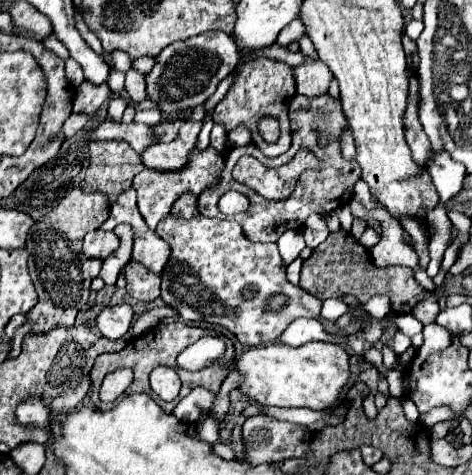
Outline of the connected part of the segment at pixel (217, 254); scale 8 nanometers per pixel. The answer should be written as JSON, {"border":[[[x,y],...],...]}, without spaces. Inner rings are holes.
{"border":[[[169,213],[165,219],[161,219],[155,233],[171,247],[169,263],[165,265],[161,273],[161,299],[169,307],[177,309],[185,321],[207,321],[207,323],[221,325],[229,329],[239,339],[241,345],[247,345],[247,347],[275,341],[289,327],[289,323],[293,323],[299,317],[317,319],[323,325],[323,329],[331,335],[347,337],[347,335],[355,335],[361,331],[361,325],[357,323],[357,313],[363,311],[361,307],[349,305],[351,325],[343,329],[337,327],[335,321],[323,319],[321,317],[323,301],[317,299],[315,295],[309,295],[301,287],[291,285],[285,279],[285,269],[281,267],[281,255],[277,251],[277,245],[275,243],[253,243],[245,239],[241,225],[237,221],[229,223],[227,219],[209,219],[203,215],[193,217],[193,219],[177,219]],[[275,295],[279,295],[279,303],[269,303],[269,299]]]}

